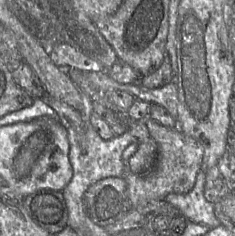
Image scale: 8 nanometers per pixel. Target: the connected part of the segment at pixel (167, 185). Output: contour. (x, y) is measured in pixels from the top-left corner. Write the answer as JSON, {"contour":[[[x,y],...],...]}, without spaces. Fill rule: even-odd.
{"contour":[[[148,117],[144,123],[157,143],[157,158],[154,168],[149,173],[129,174],[125,177],[133,208],[144,207],[151,201],[163,200],[170,193],[188,193],[194,187],[204,156],[202,144],[181,132],[178,127],[169,128]]]}

